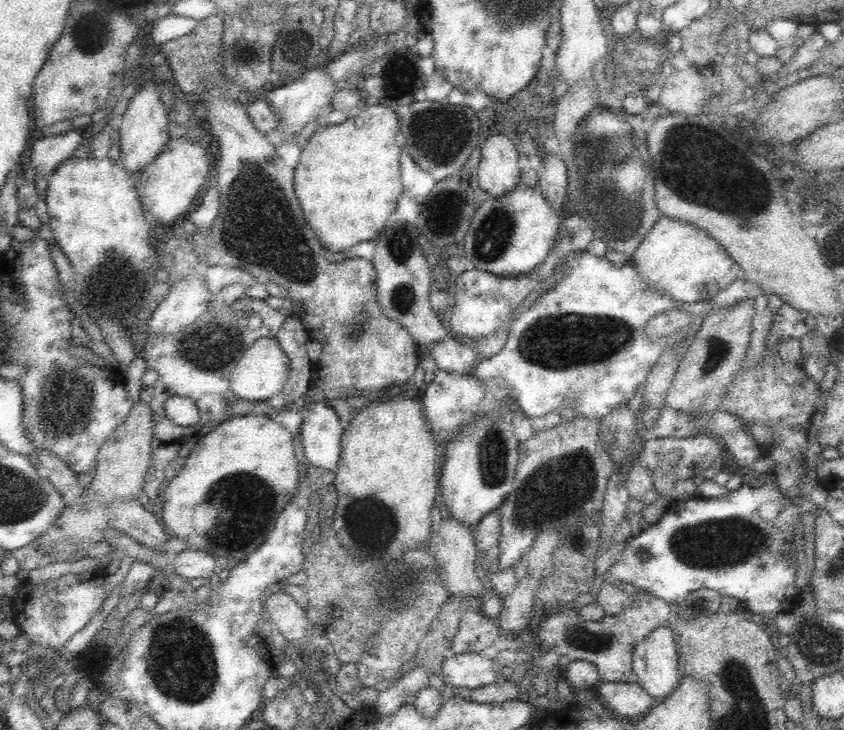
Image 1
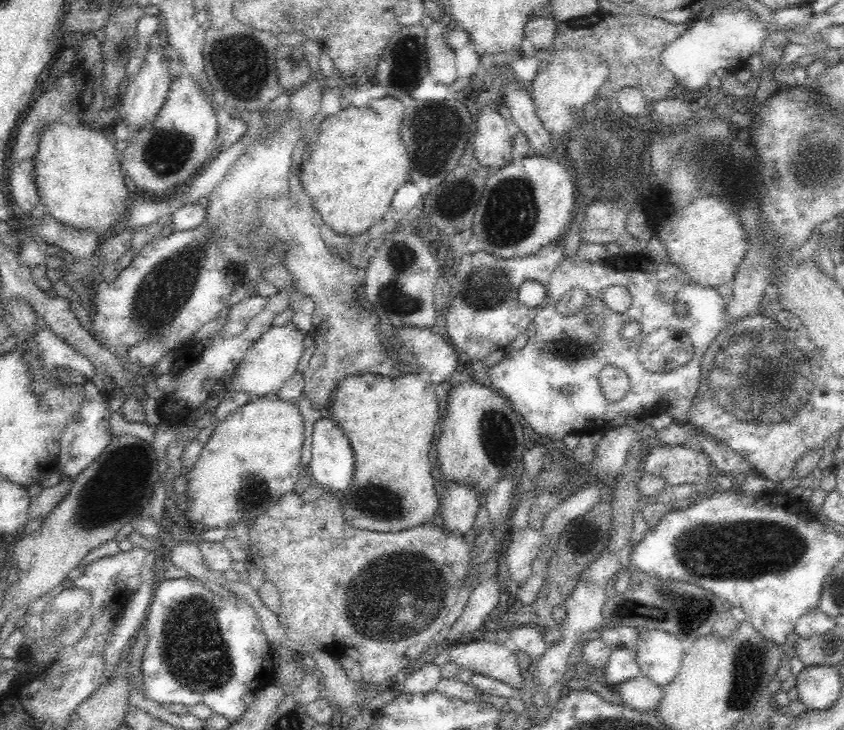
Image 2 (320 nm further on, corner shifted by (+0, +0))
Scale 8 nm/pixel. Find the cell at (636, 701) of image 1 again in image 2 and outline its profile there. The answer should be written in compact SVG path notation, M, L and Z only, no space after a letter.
M642 674L610 689L620 694L622 704L641 712L655 712L664 698L664 687Z

